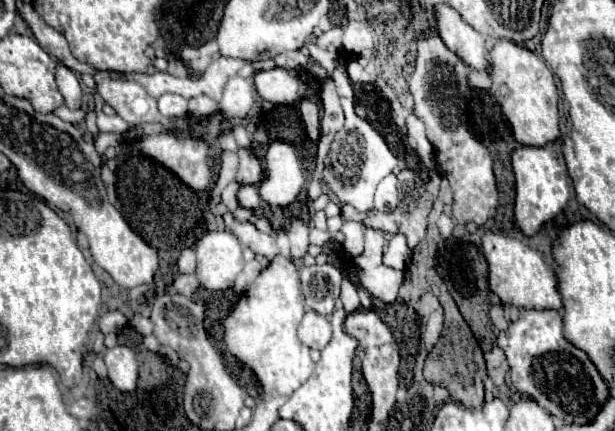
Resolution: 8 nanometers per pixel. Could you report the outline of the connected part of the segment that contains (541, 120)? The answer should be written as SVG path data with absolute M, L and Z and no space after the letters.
M500 39L490 51L490 79L490 91L500 103L502 113L510 121L514 137L520 145L544 147L546 143L552 143L560 137L558 89L554 83L554 75L546 67L542 57L508 39Z

